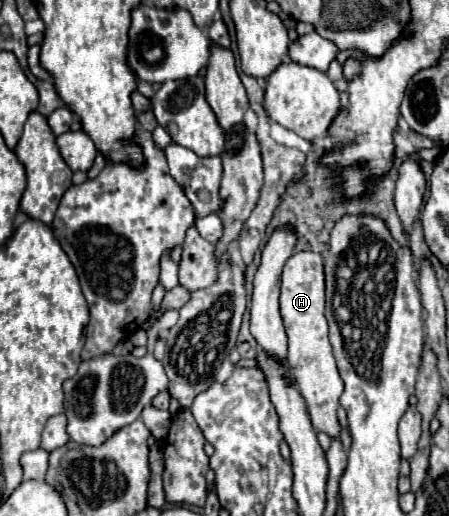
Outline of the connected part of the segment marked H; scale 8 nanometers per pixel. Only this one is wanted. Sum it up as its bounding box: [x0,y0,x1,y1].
[280,251,344,437]

